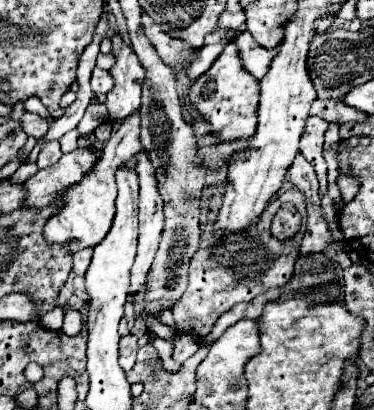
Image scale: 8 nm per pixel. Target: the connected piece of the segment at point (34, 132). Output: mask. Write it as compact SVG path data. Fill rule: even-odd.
M24 112L24 116L20 118L22 122L22 128L28 136L34 136L34 138L40 138L46 134L48 130L48 118L42 118L40 114L32 114L32 112Z

